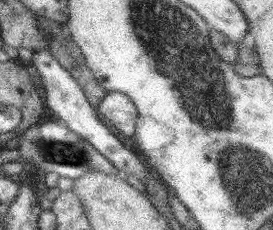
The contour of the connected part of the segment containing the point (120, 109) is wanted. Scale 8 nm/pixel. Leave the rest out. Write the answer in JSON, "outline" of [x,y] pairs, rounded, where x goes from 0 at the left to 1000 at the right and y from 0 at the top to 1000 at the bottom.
{"outline":[[[399,396],[355,465],[366,500],[403,526],[421,570],[491,600],[502,574],[509,478],[480,417],[440,396]]]}

